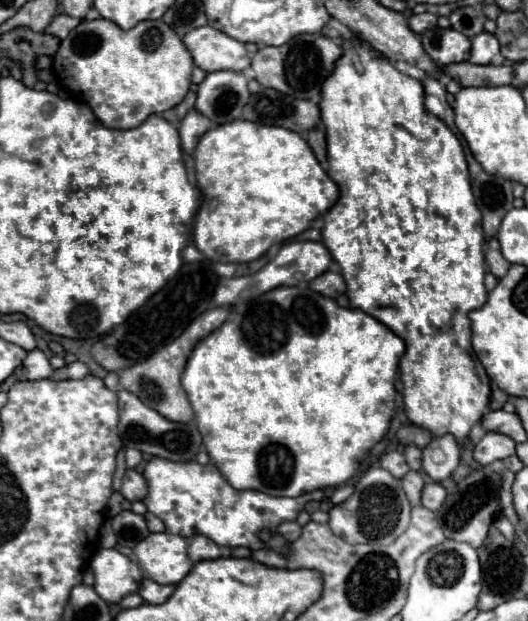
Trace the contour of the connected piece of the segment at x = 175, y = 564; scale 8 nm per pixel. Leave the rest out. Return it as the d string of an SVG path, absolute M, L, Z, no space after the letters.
M151 533L133 549L133 557L147 579L161 585L177 585L191 571L187 539L169 533Z

